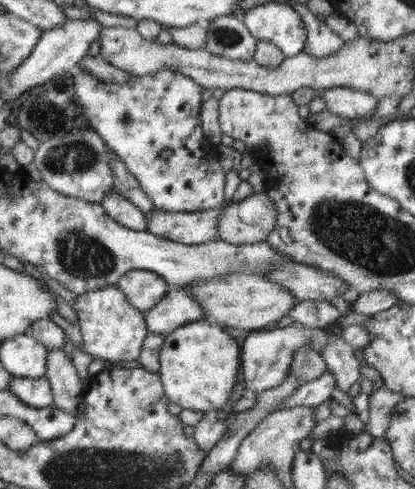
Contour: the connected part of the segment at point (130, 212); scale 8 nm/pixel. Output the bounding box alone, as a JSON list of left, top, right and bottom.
[100,190,148,231]

